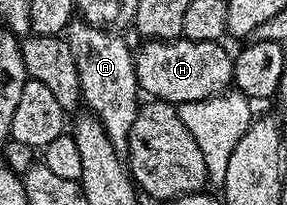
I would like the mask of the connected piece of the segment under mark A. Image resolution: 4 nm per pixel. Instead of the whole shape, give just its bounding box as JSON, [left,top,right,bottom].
[67,19,139,155]

